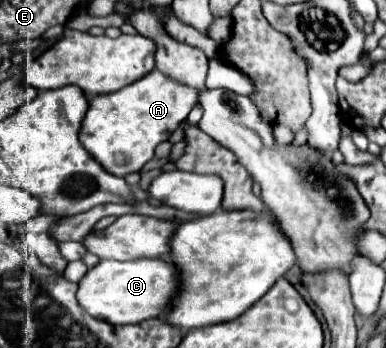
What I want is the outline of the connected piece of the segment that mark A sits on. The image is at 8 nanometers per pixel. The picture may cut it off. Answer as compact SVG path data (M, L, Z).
M152 70L118 92L94 96L78 136L82 146L106 172L114 176L140 172L142 166L154 158L154 148L170 138L196 102L198 94L194 88L182 86L162 72Z

